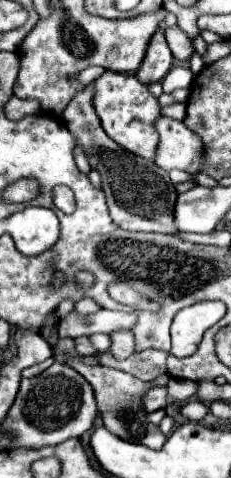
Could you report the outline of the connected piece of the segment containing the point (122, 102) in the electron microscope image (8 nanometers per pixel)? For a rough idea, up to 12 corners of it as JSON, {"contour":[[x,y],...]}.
{"contour":[[135,74],[95,82],[103,130],[155,160],[159,102]]}

